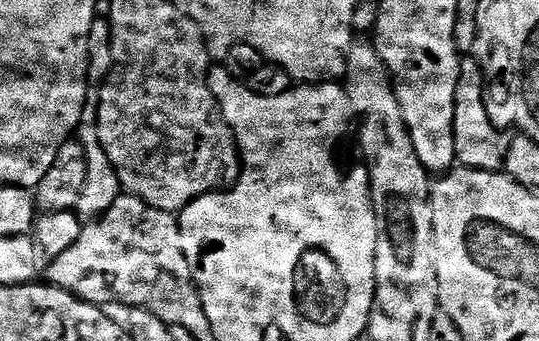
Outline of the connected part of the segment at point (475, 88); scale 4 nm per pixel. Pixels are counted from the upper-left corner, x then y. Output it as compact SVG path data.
M474 57L462 59L462 72L456 85L454 106L454 136L456 137L457 162L464 167L481 171L502 171L506 166L506 154L511 136L497 128L488 117L486 108L486 78L482 67Z

